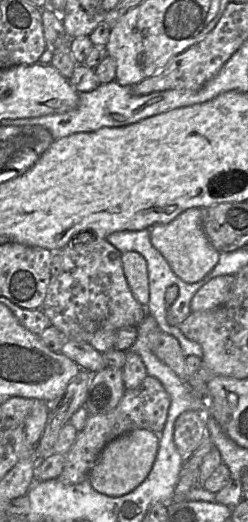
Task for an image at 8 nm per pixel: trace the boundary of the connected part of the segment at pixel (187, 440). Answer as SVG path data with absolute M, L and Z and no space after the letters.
M185 411L179 415L174 426L174 444L182 459L187 461L197 449L206 433L206 413Z

